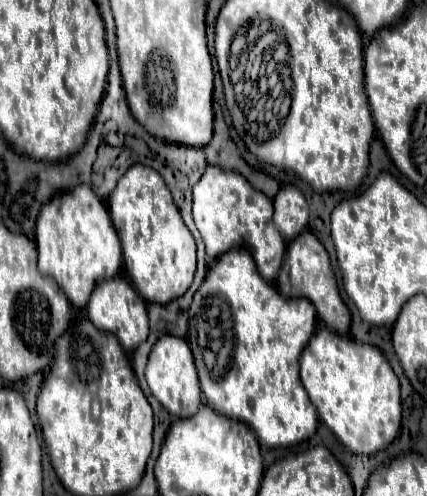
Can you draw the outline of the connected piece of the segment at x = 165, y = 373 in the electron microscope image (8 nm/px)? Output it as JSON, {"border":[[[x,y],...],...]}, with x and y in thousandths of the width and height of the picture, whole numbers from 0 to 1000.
{"border":[[[396,673],[377,677],[377,685],[368,685],[368,694],[358,698],[349,714],[344,738],[349,746],[340,742],[340,762],[354,782],[354,794],[377,810],[386,827],[396,827],[400,839],[438,843],[466,827],[466,819],[475,815],[466,762],[461,762],[461,746],[452,734],[452,714],[443,710],[443,694],[429,681],[396,677]]]}

